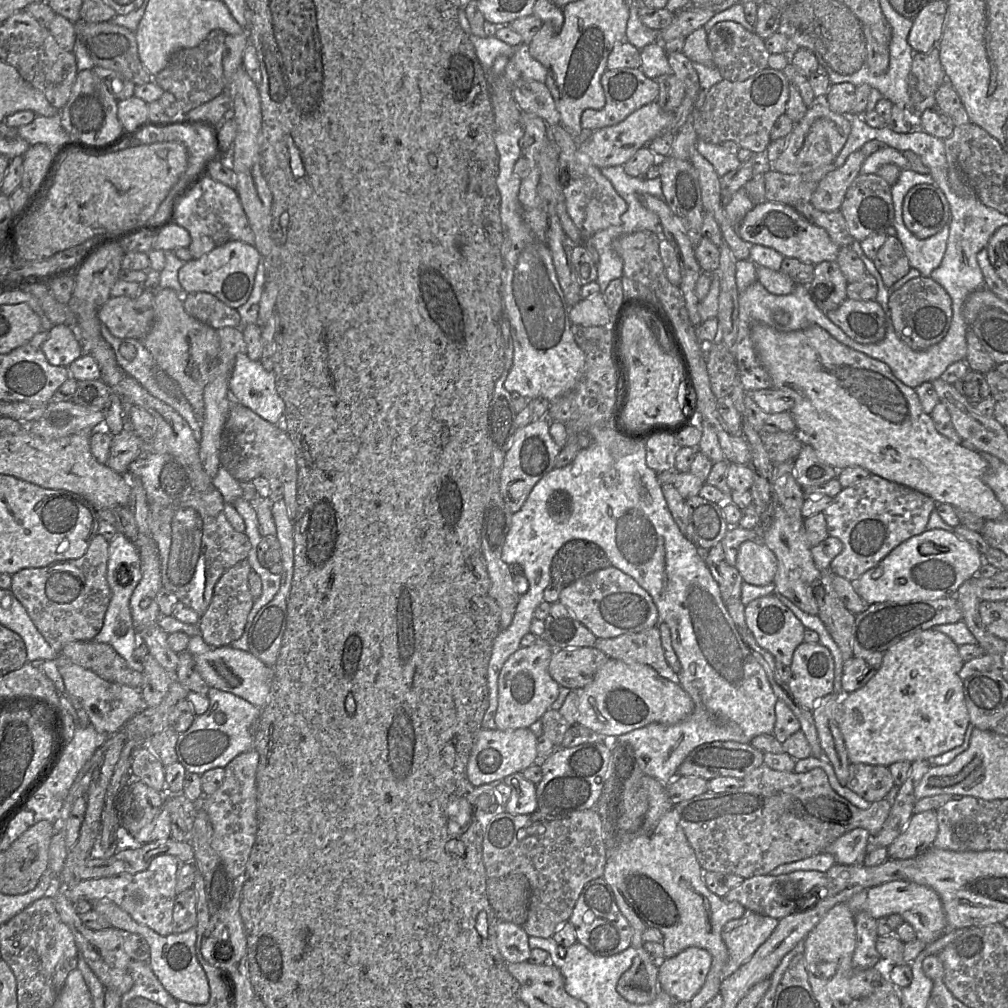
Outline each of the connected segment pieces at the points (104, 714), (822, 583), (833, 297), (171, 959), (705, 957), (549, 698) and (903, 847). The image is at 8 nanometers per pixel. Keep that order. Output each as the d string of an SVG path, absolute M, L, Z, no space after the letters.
M62 655L57 657L56 664L63 679L66 693L80 701L90 724L98 732L112 735L120 730L138 711L146 708L140 689L104 680L94 672L76 665L70 659Z
M831 570L823 571L813 593L819 609L817 615L838 645L844 662L847 662L853 657L852 633L855 615L846 609L838 597L833 586L834 576Z
M824 261L814 265L814 278L807 288L815 305L827 313L847 298L847 284L837 262Z
M101 899L90 902L92 903L92 909L102 915L110 923L111 927L127 933L139 934L145 938L150 946L148 964L165 990L176 1001L194 1005L204 1005L209 1001L210 988L208 979L196 955L197 931L195 927L182 933L173 932L167 936L161 936L151 928L136 922L112 901Z
M689 947L674 957L658 961L658 979L660 987L673 1000L688 1003L705 984L711 965L712 956L707 950Z
M538 637L532 645L521 646L506 660L498 677L496 729L530 728L551 709L560 692L560 685L550 676L548 670L554 652L555 650L543 637Z
M936 810L914 813L903 832L887 847L890 859L909 859L932 847L938 834Z

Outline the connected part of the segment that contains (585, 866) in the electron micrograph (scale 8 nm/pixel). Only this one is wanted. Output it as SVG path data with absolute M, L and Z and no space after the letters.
M595 809L573 812L568 816L550 817L539 811L513 815L507 811L481 813L483 831L483 863L488 878L523 874L530 884L528 918L523 929L529 936L551 938L557 929L570 920L583 887L591 880L603 877L607 847L603 838L602 820Z

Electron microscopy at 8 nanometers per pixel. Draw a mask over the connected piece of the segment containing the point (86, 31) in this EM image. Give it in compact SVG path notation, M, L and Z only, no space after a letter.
M79 19L74 23L76 38L86 46L88 54L96 66L101 66L122 74L135 85L149 83L153 76L143 66L139 54L134 31L112 22L86 22Z

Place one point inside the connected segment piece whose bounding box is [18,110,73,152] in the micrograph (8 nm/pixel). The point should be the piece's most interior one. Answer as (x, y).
(42, 130)

